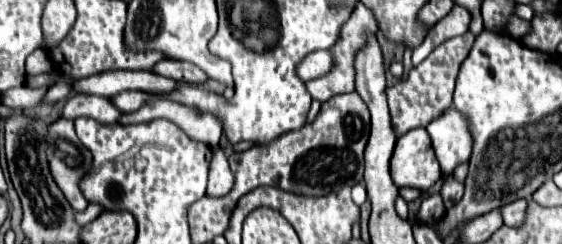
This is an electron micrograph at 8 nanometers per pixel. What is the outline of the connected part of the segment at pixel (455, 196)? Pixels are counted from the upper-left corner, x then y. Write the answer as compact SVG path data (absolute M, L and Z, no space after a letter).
M454 175L444 177L442 179L442 189L440 189L442 197L444 197L444 205L450 209L454 203L460 201L462 193L464 193L464 183L460 183Z

